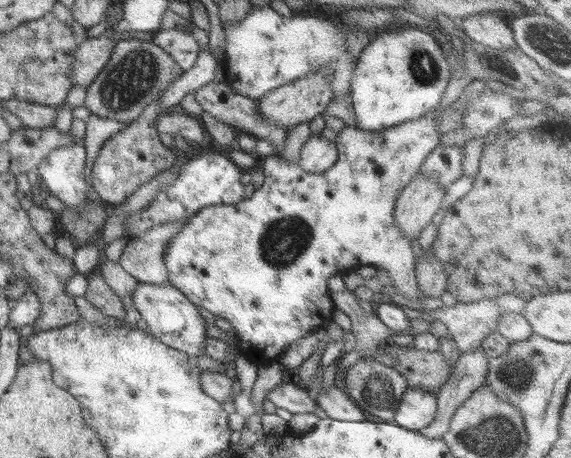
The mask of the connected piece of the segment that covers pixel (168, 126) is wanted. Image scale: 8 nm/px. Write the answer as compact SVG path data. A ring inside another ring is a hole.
M185 113L174 115L163 114L159 117L156 125L158 134L169 134L170 136L180 136L189 144L191 142L200 143L206 136L201 121Z

